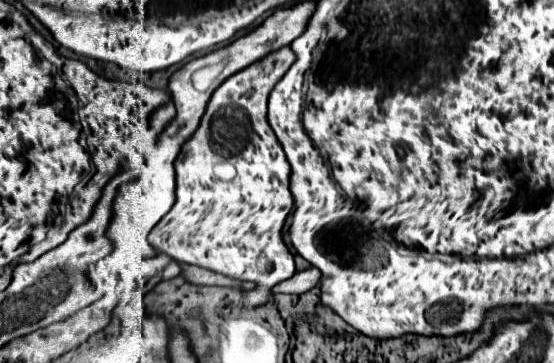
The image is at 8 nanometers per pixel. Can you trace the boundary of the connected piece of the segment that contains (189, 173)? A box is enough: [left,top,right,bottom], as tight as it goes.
[150,46,296,308]

